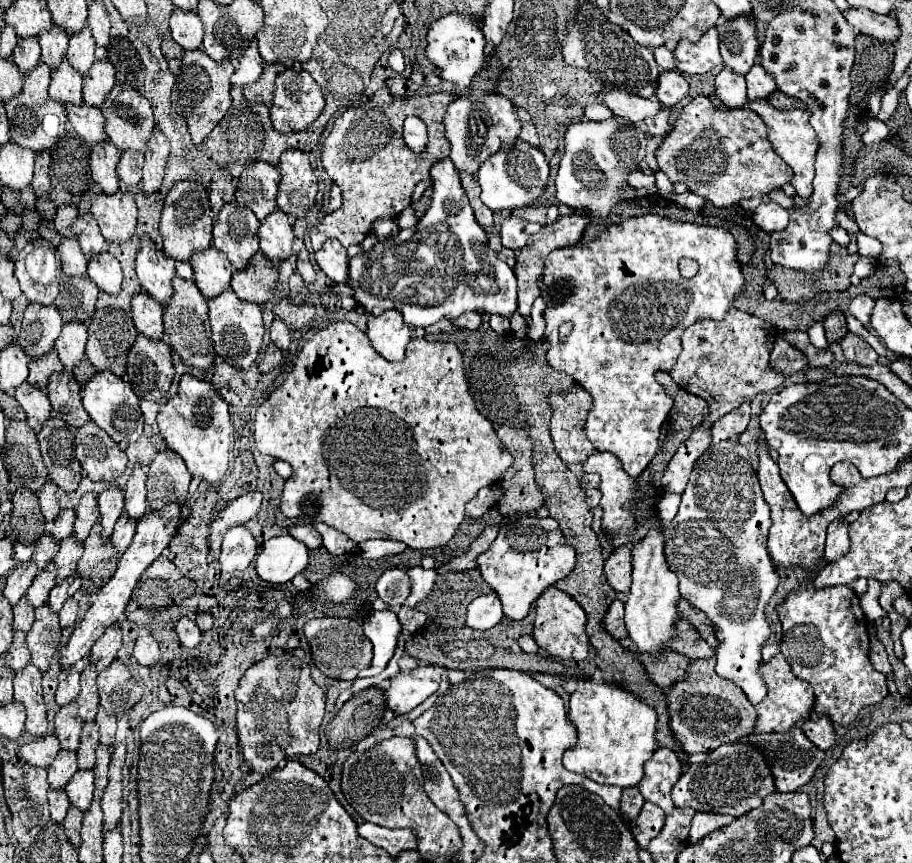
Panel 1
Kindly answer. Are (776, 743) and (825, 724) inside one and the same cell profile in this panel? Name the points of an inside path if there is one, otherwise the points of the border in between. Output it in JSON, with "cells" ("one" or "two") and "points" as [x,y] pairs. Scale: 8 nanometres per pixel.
{"cells":"two","points":[[800,726],[808,740],[825,753]]}

